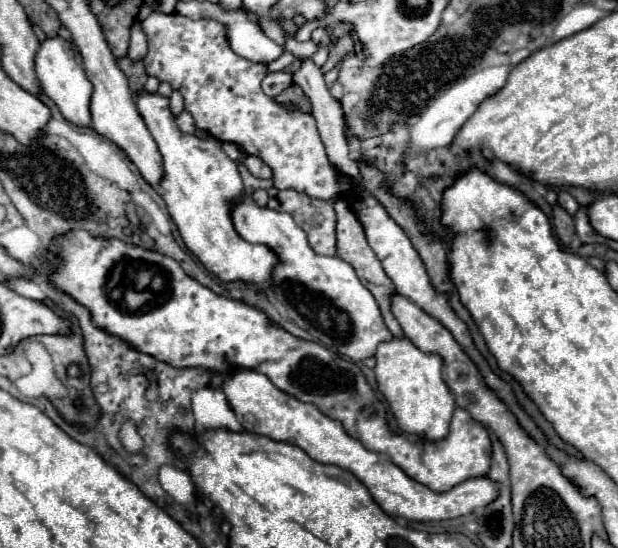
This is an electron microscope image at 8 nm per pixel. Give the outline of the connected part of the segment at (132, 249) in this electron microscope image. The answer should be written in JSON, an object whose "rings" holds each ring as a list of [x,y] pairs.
{"rings":[[[71,231],[65,237],[55,239],[51,251],[57,257],[55,259],[57,267],[51,275],[53,285],[67,291],[73,299],[85,305],[91,311],[93,323],[97,327],[125,339],[131,347],[147,355],[153,355],[155,359],[165,361],[173,367],[205,367],[209,371],[223,375],[241,369],[253,369],[265,373],[273,381],[273,385],[279,387],[283,393],[303,403],[311,403],[319,411],[323,411],[323,415],[341,421],[343,429],[353,439],[359,439],[369,451],[389,455],[391,461],[399,465],[411,479],[427,485],[431,491],[439,493],[449,491],[451,487],[459,485],[469,477],[487,475],[491,465],[489,433],[481,423],[475,423],[475,419],[471,419],[471,415],[465,409],[461,407],[455,409],[449,425],[449,435],[433,443],[411,441],[411,437],[403,433],[393,433],[387,421],[387,405],[377,397],[367,377],[353,361],[335,355],[335,351],[315,341],[305,341],[291,335],[257,307],[213,293],[199,281],[185,275],[185,271],[175,259],[161,255],[157,251],[123,243],[119,239],[101,239],[101,237],[93,239],[87,231]]]}

